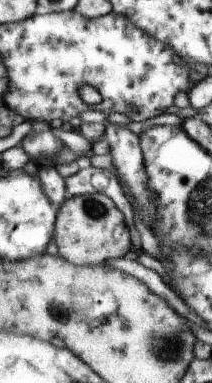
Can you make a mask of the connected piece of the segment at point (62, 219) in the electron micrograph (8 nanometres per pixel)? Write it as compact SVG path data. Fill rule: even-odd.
M106 194L69 198L60 210L56 240L60 255L79 266L99 266L107 264L111 259L128 258L133 249L133 237L127 225L127 217L116 201Z

